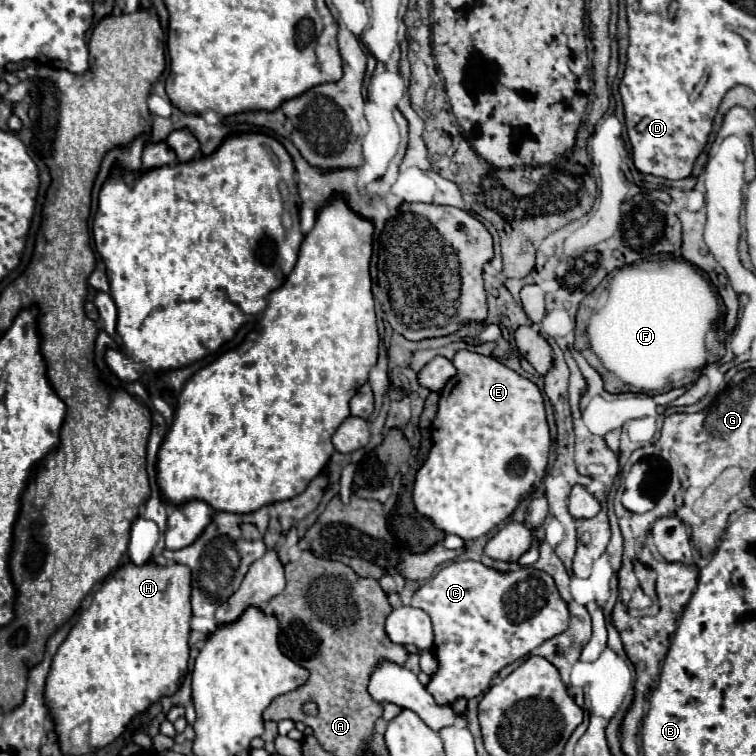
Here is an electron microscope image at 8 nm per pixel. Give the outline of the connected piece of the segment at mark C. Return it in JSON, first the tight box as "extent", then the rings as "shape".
{"extent":[411,561,569,705],"shape":[[[453,561],[443,567],[435,577],[431,577],[421,589],[415,591],[411,597],[411,607],[423,609],[433,621],[433,649],[439,657],[441,669],[431,677],[427,691],[439,705],[451,705],[459,697],[471,699],[481,695],[485,689],[489,689],[493,675],[497,675],[505,665],[529,655],[535,647],[555,637],[557,633],[563,633],[569,623],[567,603],[561,599],[551,575],[533,567],[501,573],[477,561]]]}

